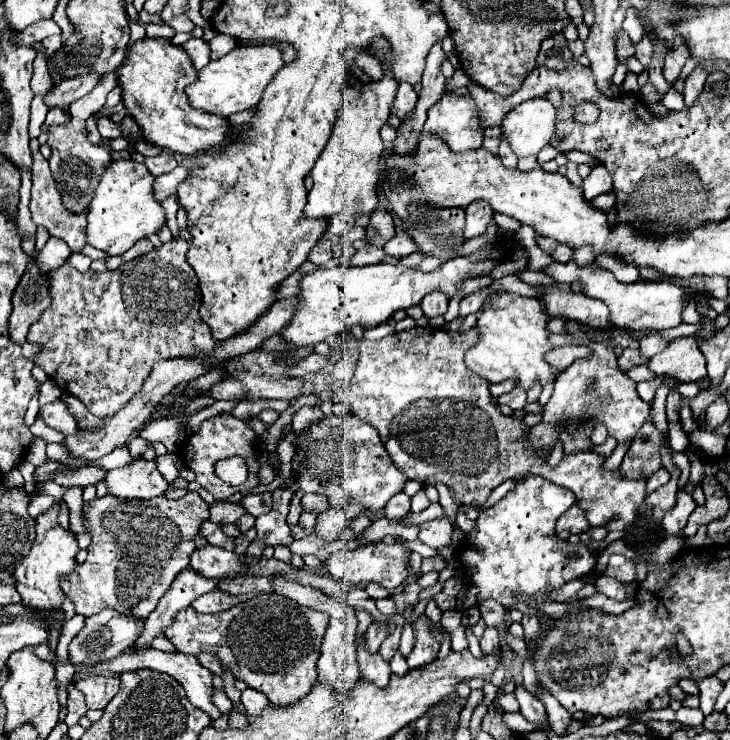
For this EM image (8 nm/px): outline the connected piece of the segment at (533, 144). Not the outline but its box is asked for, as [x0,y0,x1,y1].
[500,98,556,158]

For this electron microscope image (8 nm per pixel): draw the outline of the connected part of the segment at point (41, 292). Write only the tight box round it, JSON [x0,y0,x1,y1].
[8,260,50,346]

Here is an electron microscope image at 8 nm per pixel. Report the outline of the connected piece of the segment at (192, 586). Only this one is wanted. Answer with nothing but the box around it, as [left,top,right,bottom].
[138,568,218,648]

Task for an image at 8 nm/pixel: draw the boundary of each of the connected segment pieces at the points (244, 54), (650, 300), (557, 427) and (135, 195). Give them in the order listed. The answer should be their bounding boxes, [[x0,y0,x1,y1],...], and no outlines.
[[186,46,282,116],[544,260,686,330],[530,320,652,452],[86,158,166,256]]

